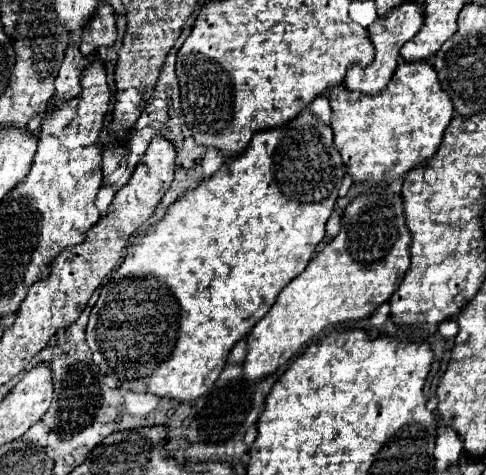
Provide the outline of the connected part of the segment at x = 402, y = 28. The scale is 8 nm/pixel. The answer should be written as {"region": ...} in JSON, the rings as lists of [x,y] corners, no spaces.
{"region":[[[404,2],[398,8],[390,10],[386,16],[376,18],[370,26],[368,26],[368,34],[370,40],[376,48],[376,58],[370,66],[360,68],[360,66],[352,66],[344,78],[344,88],[348,88],[350,92],[362,92],[362,94],[380,94],[384,86],[388,86],[396,66],[398,66],[398,56],[400,56],[400,48],[422,28],[424,16],[422,16],[422,8],[416,2]]]}

